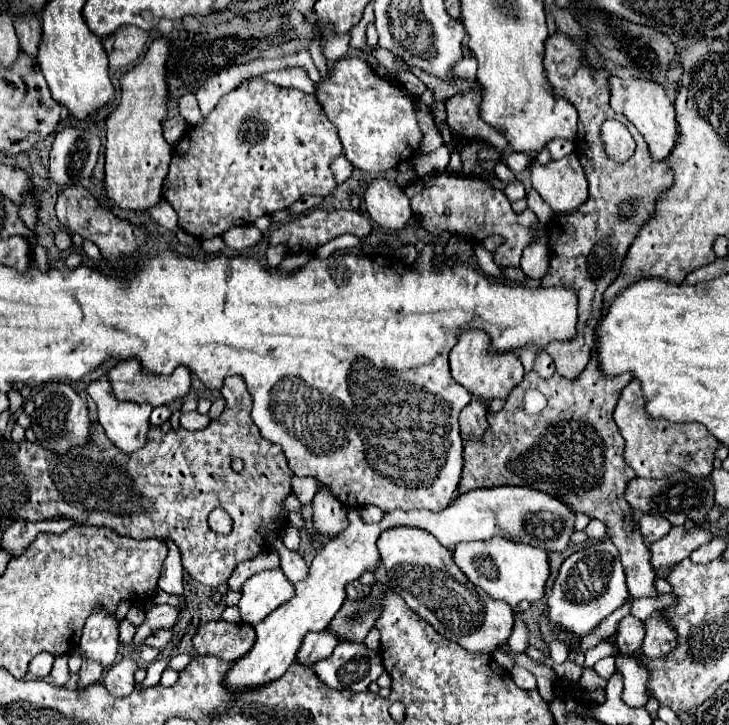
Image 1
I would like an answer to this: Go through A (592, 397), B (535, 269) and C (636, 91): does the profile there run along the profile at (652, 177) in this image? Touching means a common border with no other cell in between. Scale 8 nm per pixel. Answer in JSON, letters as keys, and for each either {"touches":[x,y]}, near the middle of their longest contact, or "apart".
{"A":{"touches":[578,376]},"B":{"touches":[547,261]},"C":{"touches":[647,146]}}

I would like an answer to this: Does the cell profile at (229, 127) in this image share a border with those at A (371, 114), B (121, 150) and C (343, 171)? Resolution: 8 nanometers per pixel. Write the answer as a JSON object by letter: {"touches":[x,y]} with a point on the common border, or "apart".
{"A":{"touches":[331,122]},"B":{"touches":[167,173]},"C":{"touches":[331,171]}}

